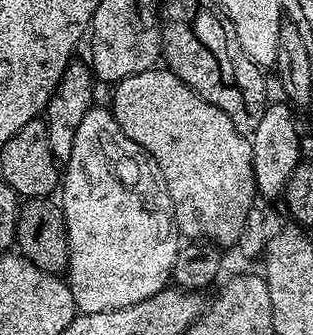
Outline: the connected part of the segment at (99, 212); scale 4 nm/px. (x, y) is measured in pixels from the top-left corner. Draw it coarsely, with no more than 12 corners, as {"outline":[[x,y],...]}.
{"outline":[[89,108],[59,203],[78,313],[170,287],[167,178]]}

